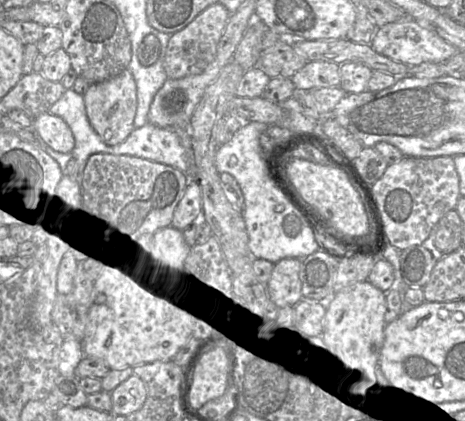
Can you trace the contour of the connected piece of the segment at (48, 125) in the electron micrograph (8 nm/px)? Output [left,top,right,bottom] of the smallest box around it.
[31,112,75,153]

